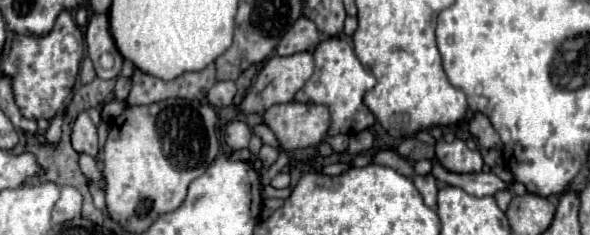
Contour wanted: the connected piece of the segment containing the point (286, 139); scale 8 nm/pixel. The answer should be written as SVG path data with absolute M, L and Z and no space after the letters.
M276 104L264 112L264 124L276 134L286 152L316 146L328 126L330 112L320 104Z

